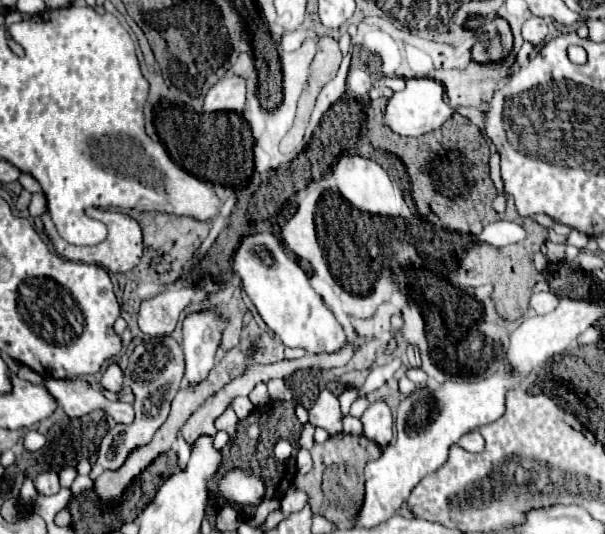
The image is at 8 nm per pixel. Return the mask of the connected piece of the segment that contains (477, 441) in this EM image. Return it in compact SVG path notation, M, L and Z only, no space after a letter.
M471 432L471 434L467 434L467 436L463 436L459 440L459 446L465 448L467 452L483 452L485 440L483 440L483 436L479 432Z

